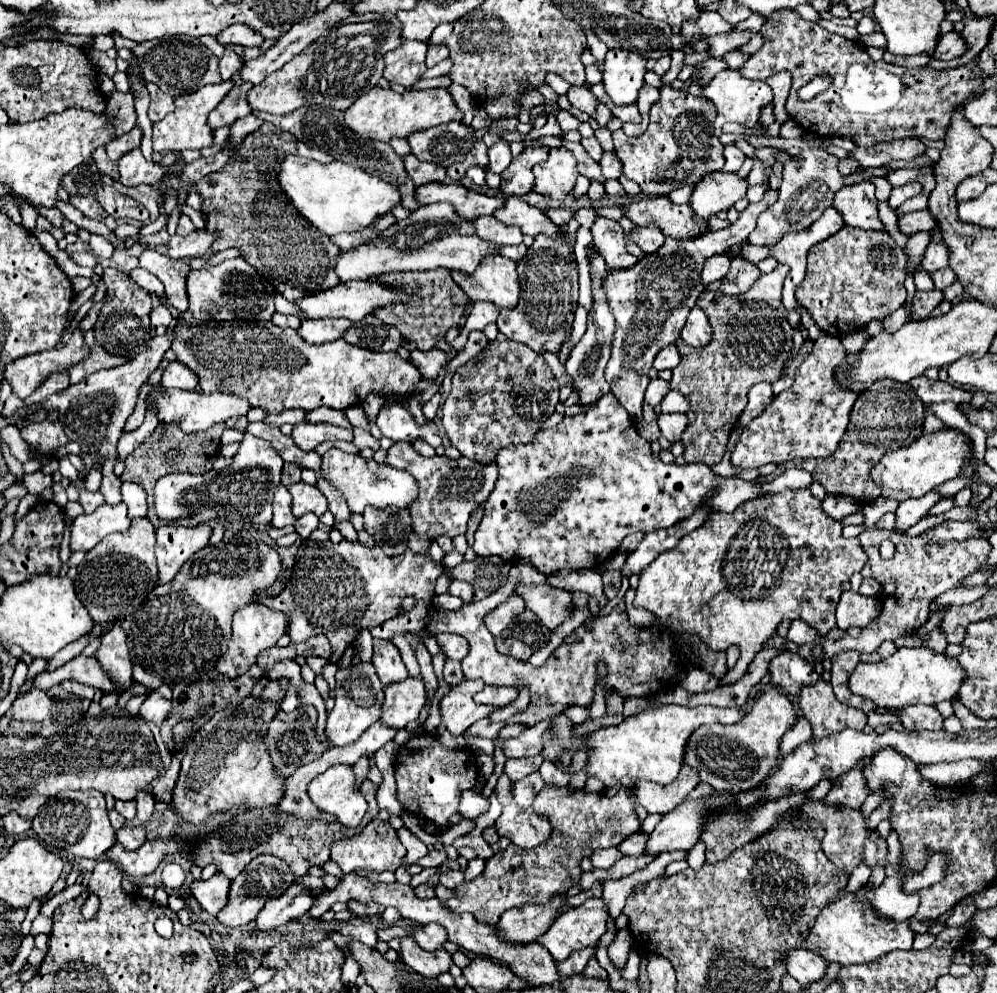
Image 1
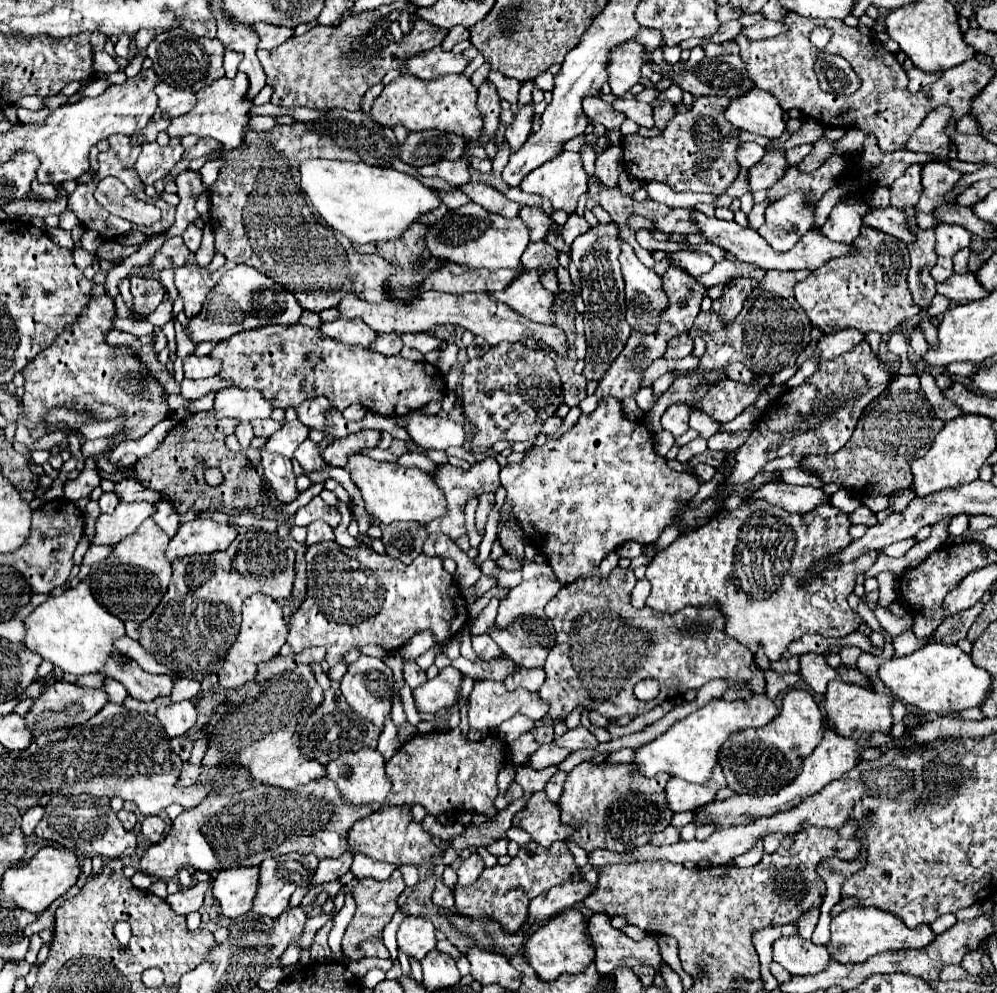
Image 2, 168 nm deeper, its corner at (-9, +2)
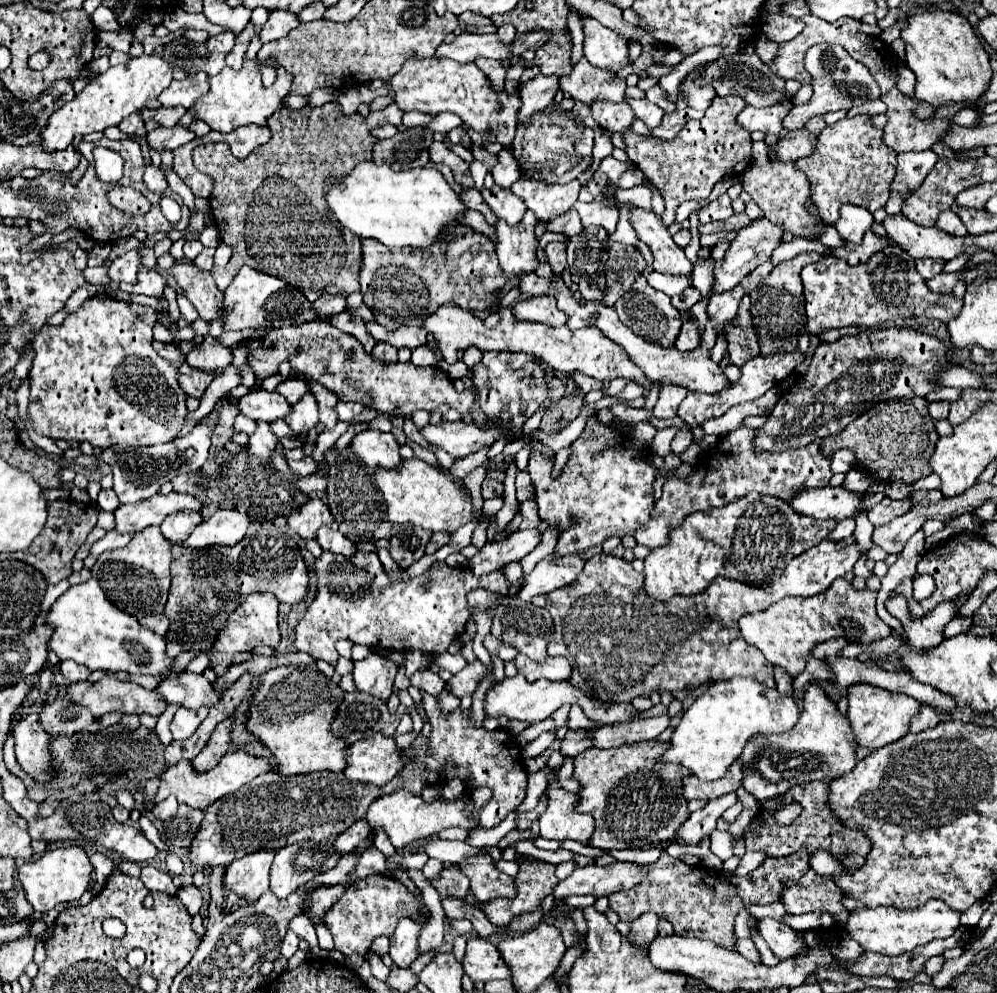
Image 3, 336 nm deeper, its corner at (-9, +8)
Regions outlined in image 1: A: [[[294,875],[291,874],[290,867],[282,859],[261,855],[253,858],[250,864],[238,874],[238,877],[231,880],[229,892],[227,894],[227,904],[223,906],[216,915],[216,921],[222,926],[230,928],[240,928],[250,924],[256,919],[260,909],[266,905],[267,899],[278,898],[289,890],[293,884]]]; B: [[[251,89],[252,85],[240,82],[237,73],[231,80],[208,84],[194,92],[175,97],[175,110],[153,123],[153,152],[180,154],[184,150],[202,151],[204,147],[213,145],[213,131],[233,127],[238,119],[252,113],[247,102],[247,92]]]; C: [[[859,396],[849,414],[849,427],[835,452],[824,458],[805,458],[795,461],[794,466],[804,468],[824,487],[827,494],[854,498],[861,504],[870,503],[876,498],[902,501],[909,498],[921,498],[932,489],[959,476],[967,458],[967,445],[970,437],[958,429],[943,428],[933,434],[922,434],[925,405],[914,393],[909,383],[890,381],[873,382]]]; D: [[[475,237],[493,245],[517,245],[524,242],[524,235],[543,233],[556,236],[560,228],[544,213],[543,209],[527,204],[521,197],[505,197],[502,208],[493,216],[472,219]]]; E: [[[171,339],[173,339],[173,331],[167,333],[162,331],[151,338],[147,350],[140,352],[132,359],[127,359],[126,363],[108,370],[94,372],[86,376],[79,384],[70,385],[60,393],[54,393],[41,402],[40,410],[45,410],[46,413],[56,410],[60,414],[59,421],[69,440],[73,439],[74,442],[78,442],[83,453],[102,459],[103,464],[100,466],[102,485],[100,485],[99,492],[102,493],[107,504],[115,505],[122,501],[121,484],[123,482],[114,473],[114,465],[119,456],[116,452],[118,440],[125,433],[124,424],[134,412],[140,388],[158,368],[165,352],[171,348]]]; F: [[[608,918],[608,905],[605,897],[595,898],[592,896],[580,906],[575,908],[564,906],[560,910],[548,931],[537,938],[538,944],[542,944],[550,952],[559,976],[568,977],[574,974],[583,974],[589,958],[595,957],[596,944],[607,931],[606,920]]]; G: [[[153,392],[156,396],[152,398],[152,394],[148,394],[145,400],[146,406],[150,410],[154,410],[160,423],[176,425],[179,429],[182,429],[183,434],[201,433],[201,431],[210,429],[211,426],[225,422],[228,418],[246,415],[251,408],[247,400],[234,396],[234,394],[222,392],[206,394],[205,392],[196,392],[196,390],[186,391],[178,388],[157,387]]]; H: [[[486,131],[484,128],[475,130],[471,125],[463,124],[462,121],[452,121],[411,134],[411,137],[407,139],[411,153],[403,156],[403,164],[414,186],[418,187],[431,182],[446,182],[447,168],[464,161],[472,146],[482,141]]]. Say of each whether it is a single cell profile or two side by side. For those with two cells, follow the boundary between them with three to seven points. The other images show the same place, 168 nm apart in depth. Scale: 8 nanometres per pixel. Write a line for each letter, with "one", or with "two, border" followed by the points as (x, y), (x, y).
A: one
B: two, border (233, 79), (233, 85), (227, 94), (209, 112), (206, 118), (207, 125), (212, 131)
C: two, border (923, 435), (886, 452), (869, 470), (869, 477), (880, 488), (881, 496)
D: two, border (492, 217), (495, 217), (505, 225), (514, 225), (523, 235)
E: one
F: two, border (594, 949), (576, 949), (567, 957), (555, 961)
G: one
H: two, border (410, 153), (421, 159), (438, 163), (446, 169)

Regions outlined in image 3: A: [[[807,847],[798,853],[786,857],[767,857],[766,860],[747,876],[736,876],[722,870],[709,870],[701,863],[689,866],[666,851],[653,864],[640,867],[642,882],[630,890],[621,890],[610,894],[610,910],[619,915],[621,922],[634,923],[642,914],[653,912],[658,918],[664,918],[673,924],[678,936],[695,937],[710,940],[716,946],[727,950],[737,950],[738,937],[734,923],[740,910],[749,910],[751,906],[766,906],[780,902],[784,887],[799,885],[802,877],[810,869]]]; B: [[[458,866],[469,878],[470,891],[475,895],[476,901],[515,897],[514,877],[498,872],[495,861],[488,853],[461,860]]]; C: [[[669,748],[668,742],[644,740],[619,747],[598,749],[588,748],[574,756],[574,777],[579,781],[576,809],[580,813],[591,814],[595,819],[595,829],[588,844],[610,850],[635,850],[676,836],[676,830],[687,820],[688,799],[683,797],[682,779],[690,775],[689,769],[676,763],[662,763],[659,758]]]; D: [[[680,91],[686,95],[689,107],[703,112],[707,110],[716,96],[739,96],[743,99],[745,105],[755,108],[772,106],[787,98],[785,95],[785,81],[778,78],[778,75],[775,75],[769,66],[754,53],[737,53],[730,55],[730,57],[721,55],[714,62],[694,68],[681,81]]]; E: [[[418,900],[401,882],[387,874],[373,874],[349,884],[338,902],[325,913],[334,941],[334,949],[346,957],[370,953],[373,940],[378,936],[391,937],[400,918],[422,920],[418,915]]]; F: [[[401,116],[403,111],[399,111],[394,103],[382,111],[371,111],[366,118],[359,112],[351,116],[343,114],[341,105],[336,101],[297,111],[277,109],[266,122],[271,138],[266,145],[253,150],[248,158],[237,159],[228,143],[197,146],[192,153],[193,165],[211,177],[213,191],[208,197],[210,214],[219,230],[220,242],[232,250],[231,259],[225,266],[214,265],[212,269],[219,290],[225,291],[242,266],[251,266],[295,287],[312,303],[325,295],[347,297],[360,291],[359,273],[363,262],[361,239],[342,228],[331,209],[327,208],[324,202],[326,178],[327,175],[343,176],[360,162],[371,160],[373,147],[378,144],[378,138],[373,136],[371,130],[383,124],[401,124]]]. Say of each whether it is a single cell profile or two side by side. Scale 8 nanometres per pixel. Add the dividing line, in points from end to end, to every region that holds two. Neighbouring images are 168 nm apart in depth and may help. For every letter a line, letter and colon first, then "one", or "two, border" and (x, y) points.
A: one
B: one
C: one
D: two, border (702, 67), (701, 71), (693, 79), (693, 84), (697, 87), (708, 85), (716, 95)
E: one
F: one

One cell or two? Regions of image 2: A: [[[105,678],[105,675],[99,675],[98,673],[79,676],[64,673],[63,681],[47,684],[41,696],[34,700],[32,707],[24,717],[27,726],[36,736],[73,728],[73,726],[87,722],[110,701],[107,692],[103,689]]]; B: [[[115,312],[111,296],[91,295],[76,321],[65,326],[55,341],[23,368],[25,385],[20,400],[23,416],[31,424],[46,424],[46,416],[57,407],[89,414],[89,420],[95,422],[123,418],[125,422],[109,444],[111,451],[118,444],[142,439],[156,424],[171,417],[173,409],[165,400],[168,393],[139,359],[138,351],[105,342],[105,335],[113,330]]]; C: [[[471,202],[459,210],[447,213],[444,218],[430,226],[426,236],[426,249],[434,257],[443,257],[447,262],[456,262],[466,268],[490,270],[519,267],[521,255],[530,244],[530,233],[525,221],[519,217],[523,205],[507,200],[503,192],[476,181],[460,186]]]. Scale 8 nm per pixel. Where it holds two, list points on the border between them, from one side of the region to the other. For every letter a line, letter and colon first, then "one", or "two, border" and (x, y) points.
A: two, border (63, 681), (84, 686), (100, 687), (102, 689)
B: one
C: two, border (472, 200), (487, 210), (504, 217), (518, 217)

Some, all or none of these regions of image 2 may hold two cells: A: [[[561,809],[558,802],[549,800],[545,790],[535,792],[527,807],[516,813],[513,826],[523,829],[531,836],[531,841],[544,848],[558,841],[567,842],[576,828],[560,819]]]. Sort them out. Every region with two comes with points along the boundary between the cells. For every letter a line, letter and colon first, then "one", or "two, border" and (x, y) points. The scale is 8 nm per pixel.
A: one

